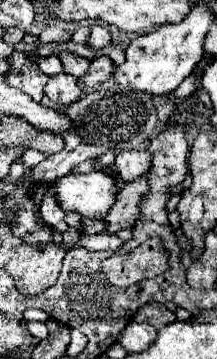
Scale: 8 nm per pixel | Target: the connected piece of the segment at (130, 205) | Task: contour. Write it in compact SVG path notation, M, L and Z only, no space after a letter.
M148 173L136 181L126 183L124 189L120 189L116 197L118 201L112 205L110 213L104 219L108 225L106 233L114 235L116 231L132 227L136 223L136 217L140 217L140 197L144 197L144 193L148 193Z

